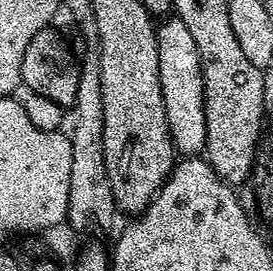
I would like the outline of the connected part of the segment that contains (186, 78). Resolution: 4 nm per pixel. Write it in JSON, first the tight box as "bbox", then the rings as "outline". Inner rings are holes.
{"bbox":[157,17,207,156],"outline":[[[165,17],[160,20],[157,27],[157,44],[159,81],[163,89],[163,105],[167,113],[169,136],[173,138],[174,148],[182,156],[200,156],[207,141],[207,113],[201,54],[199,48],[195,46],[195,37],[191,37],[191,32],[187,30],[187,25],[183,25],[181,19]]]}

